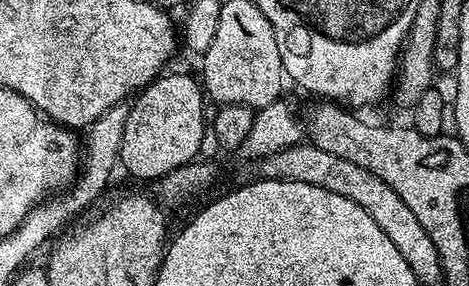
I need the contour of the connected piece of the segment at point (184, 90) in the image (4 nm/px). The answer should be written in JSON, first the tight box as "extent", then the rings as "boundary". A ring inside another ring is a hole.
{"extent":[119,73,207,179],"boundary":[[[162,73],[157,76],[153,82],[147,86],[142,87],[140,91],[136,92],[135,98],[129,103],[129,112],[127,113],[127,125],[123,125],[123,145],[121,146],[121,157],[119,160],[120,166],[126,167],[131,174],[137,179],[145,179],[148,175],[152,177],[160,177],[167,171],[174,171],[180,167],[185,167],[188,163],[194,162],[198,158],[197,155],[201,151],[201,142],[204,141],[205,135],[207,139],[207,111],[205,115],[205,103],[207,104],[207,96],[198,80],[193,79],[189,75],[169,75],[170,73]]]}

